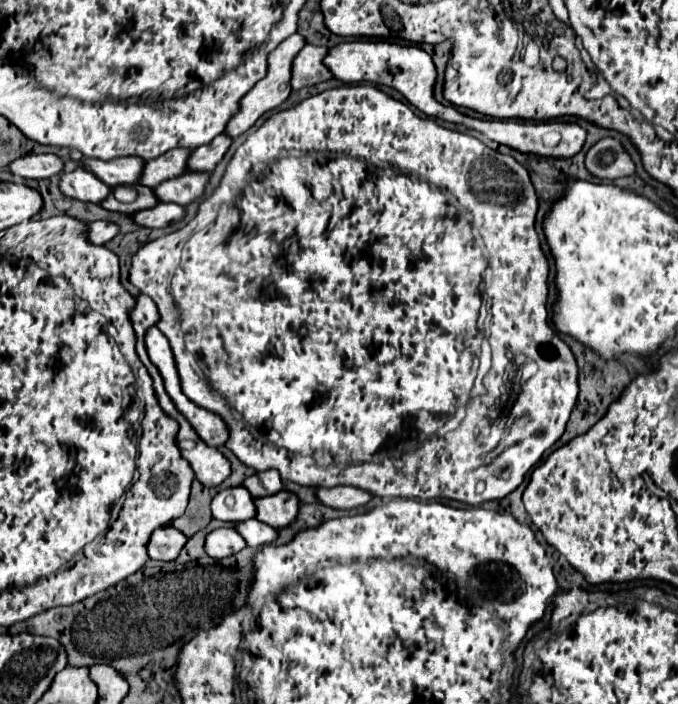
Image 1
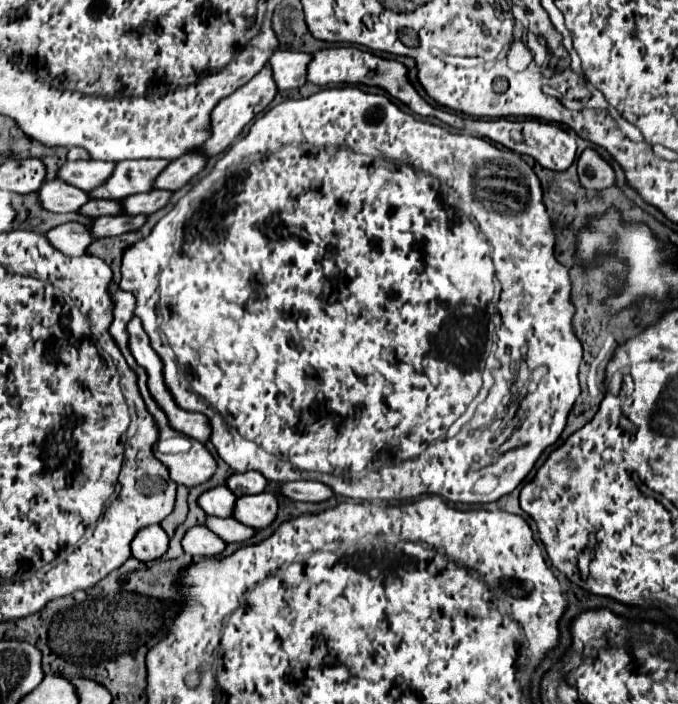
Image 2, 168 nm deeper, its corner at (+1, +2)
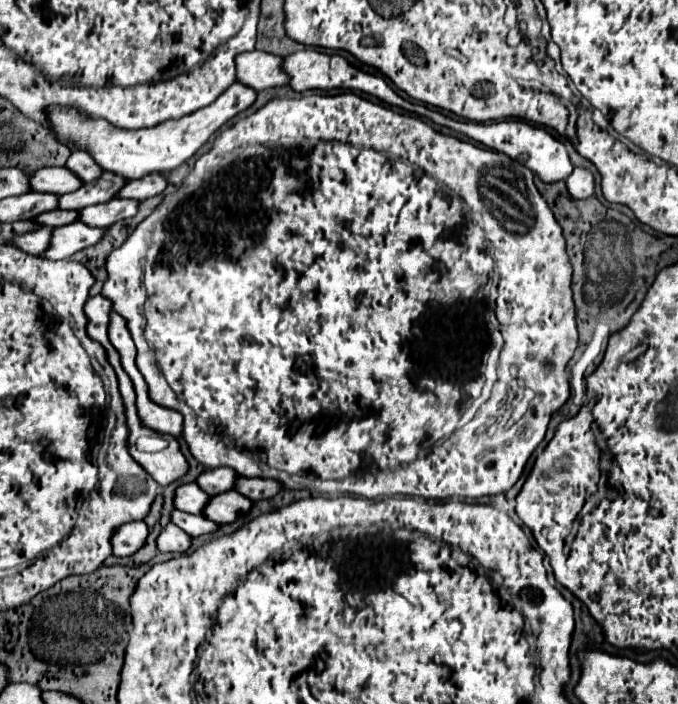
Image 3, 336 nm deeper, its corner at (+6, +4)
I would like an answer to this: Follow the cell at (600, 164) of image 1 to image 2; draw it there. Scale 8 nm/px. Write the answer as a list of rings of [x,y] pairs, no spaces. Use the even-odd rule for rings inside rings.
[[[591,148],[579,156],[577,170],[579,170],[579,182],[587,190],[605,190],[615,182],[613,168]]]

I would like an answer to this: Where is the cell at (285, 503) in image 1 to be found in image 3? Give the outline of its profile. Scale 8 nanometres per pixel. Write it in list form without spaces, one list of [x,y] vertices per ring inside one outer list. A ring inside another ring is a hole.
[[[230,490],[210,500],[210,506],[206,508],[206,518],[218,524],[230,524],[230,522],[236,522],[240,516],[246,516],[250,508],[252,508],[250,498],[238,494],[236,490]]]

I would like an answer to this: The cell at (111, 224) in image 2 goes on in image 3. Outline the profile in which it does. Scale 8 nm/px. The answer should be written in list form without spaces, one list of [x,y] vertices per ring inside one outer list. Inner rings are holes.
[[[80,220],[60,226],[60,228],[54,228],[54,242],[50,244],[50,250],[46,252],[46,258],[56,258],[56,260],[70,258],[74,252],[100,242],[102,236],[106,234],[106,230],[108,228],[88,226]]]

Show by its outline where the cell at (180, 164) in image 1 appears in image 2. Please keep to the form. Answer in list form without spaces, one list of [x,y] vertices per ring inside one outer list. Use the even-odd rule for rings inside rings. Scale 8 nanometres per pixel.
[[[123,160],[115,164],[113,174],[105,184],[91,190],[87,196],[91,200],[123,200],[131,194],[147,192],[153,188],[155,176],[167,166],[167,160]]]

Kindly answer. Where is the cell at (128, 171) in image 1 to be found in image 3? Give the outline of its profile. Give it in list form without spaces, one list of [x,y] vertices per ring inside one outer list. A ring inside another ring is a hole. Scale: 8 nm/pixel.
[[[48,166],[40,168],[30,176],[30,188],[38,192],[52,192],[52,194],[66,194],[74,192],[82,186],[82,180],[68,170],[66,166]]]

